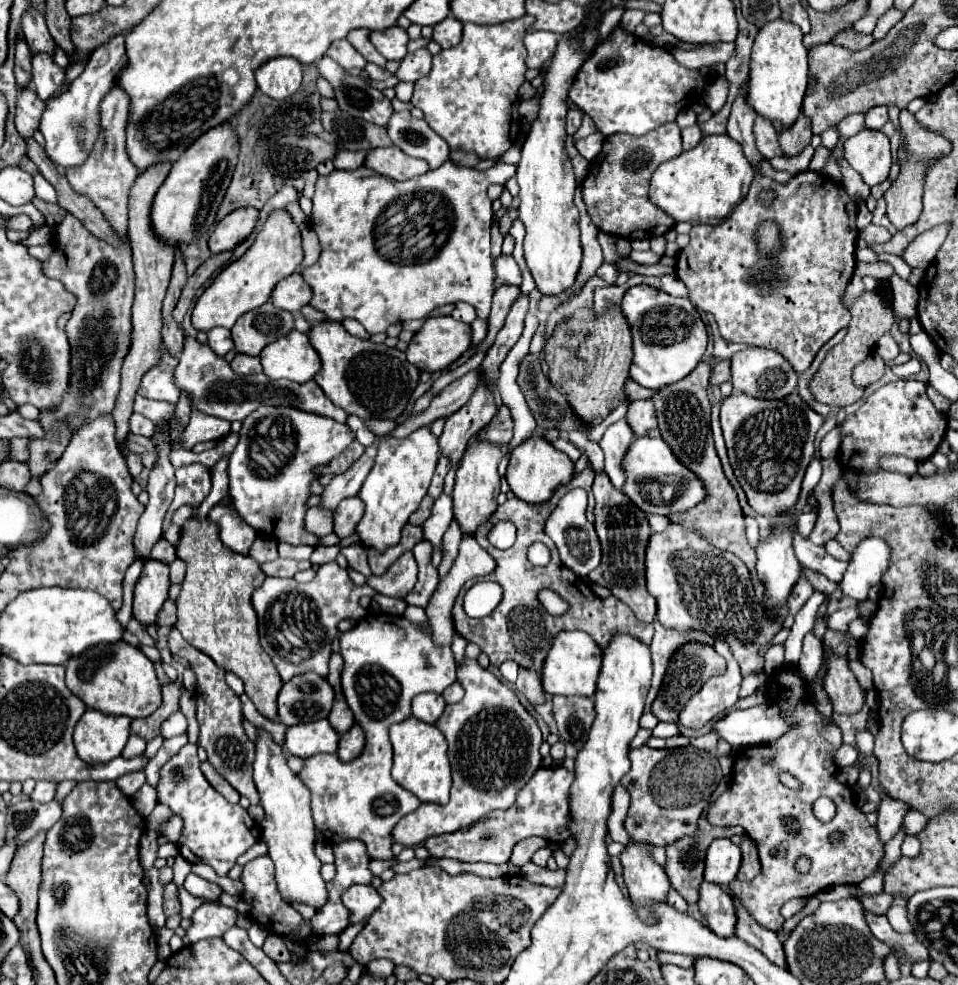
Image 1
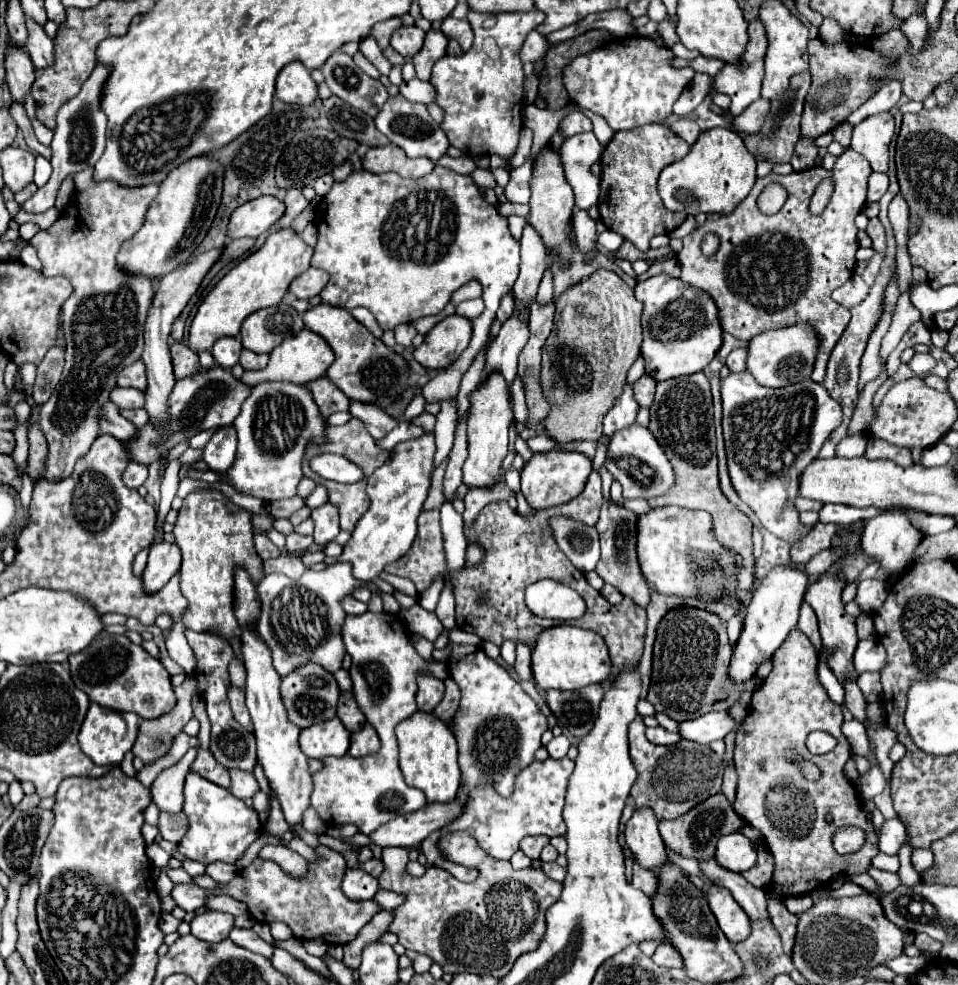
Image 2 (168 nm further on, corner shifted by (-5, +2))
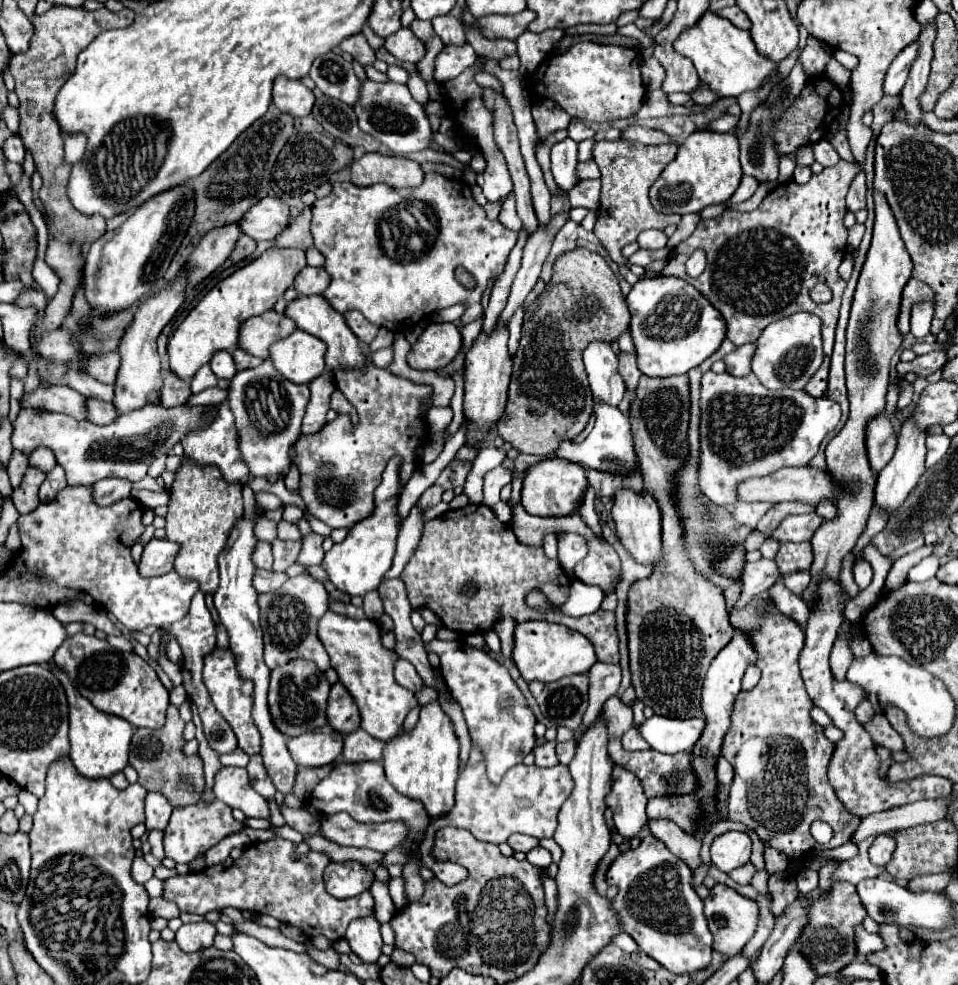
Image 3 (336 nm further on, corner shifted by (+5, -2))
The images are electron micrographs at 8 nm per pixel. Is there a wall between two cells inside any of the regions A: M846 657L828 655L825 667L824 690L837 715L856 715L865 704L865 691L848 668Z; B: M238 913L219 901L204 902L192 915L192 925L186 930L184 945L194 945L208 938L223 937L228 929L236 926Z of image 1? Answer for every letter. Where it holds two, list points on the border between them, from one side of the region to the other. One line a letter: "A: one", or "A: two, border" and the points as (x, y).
A: one
B: one

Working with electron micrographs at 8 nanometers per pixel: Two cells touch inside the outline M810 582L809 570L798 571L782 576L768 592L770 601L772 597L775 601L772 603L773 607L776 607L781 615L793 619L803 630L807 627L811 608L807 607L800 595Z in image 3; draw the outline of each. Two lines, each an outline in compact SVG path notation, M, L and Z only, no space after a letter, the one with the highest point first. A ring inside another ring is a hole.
M809 570L798 571L793 574L782 576L781 580L784 581L786 589L789 589L794 595L800 596L811 582L811 576Z
M779 579L778 582L774 583L773 587L769 589L768 597L770 601L773 597L775 603L772 603L772 605L781 612L781 615L793 619L798 627L802 627L802 629L805 630L811 608L807 607L805 601L801 599L801 596L791 593L789 589L786 589L784 581Z

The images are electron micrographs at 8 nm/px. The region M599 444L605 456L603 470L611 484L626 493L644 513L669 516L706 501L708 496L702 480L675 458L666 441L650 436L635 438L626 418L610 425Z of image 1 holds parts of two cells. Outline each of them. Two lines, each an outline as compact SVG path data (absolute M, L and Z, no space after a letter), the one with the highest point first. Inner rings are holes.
M623 418L610 425L600 439L600 448L605 456L603 470L611 484L617 489L622 490L625 484L626 473L623 469L623 462L634 438L634 432L626 422L626 418Z
M650 436L634 438L623 462L626 481L623 493L647 514L669 516L693 509L706 501L707 492L702 480L695 476L678 458L662 438Z

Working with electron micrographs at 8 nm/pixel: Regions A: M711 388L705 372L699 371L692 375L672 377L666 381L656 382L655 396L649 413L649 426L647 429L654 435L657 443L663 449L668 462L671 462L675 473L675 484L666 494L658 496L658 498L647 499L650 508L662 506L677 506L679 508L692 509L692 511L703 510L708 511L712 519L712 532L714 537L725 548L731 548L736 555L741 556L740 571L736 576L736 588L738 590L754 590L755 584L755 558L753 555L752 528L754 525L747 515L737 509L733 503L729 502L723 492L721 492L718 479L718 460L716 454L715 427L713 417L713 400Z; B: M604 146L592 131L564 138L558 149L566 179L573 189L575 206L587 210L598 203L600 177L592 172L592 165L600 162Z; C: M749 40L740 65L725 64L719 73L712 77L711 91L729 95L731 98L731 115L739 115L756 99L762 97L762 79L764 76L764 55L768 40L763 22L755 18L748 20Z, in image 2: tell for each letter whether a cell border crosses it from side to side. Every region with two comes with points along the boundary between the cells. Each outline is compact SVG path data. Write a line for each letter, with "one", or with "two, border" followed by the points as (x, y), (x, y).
A: one
B: one
C: one

